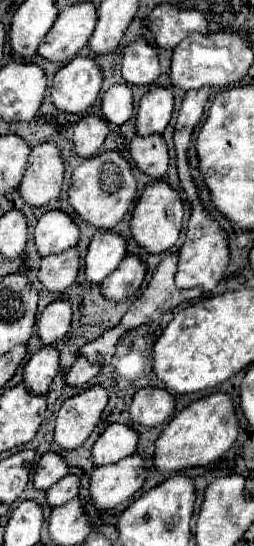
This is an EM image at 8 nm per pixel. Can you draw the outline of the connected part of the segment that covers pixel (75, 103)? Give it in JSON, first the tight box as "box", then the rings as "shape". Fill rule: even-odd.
{"box":[52,56,102,114],"shape":[[[76,56],[52,80],[52,102],[60,112],[84,114],[98,98],[102,72],[92,58]]]}

